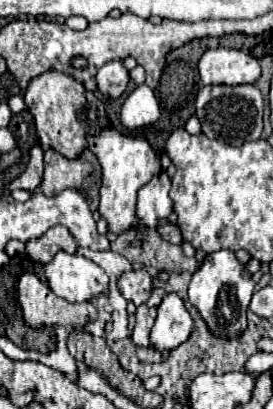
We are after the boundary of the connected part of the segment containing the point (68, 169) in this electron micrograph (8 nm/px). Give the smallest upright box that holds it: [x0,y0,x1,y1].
[40,149,100,211]

